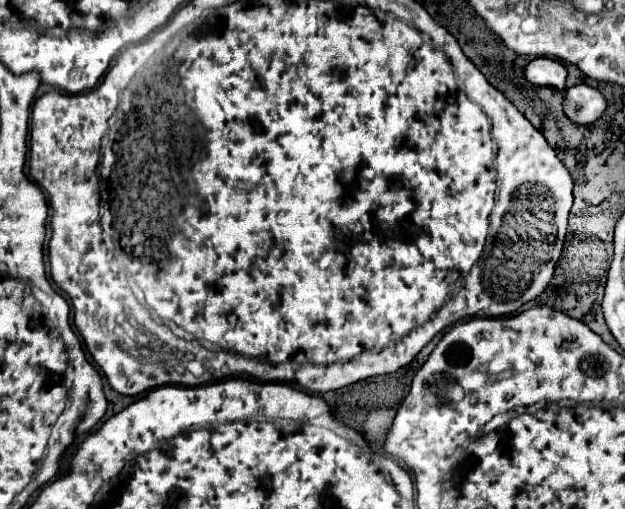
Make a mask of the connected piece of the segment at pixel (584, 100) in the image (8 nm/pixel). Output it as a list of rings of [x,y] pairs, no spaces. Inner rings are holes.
[[[572,86],[564,94],[564,114],[574,124],[586,126],[598,120],[606,110],[604,96],[590,86]]]

